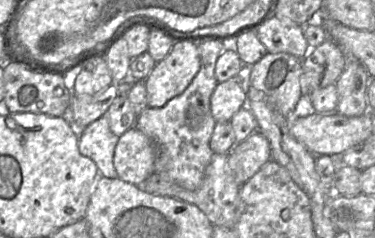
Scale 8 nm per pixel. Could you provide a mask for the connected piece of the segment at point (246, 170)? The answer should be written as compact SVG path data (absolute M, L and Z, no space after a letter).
M259 130L236 143L228 153L229 166L240 185L245 184L271 159L270 143Z

